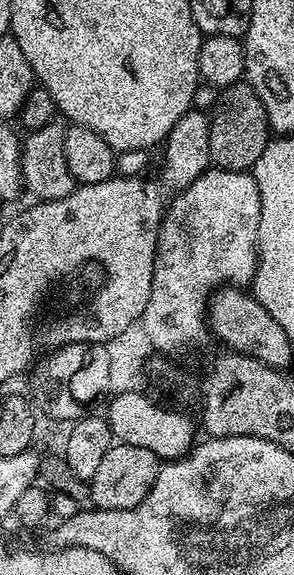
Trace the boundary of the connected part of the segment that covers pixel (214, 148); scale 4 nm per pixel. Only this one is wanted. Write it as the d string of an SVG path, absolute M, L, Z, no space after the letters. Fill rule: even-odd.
M244 80L221 89L217 102L210 111L209 120L210 162L215 167L231 172L251 171L272 136L266 108L256 89Z

